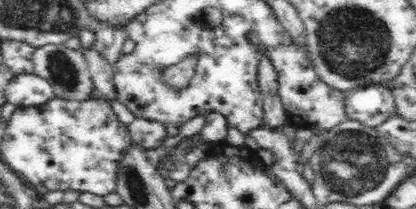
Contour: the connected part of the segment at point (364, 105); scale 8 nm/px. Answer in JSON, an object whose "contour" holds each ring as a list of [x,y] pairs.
{"contour":[[[381,83],[360,86],[343,93],[347,116],[366,126],[375,127],[384,122],[395,104],[393,92]]]}

